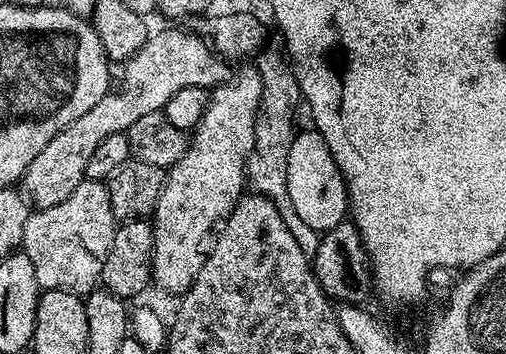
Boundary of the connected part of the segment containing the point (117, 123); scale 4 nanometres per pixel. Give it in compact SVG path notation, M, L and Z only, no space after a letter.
M159 30L156 34L155 31L148 33L142 48L128 58L122 67L123 83L120 84L119 91L116 94L115 91L108 92L104 98L97 100L97 104L93 104L93 108L85 112L85 116L77 116L73 124L59 130L57 136L53 136L53 140L49 140L49 144L45 144L45 148L41 148L37 156L33 156L33 164L29 164L21 179L22 193L32 207L44 210L53 208L53 204L61 204L61 200L68 198L69 192L73 192L73 188L77 188L77 184L81 184L87 178L89 160L93 157L97 144L101 144L105 136L126 132L133 124L137 124L137 120L141 120L141 116L160 113L169 96L173 96L173 92L181 92L181 88L190 86L214 88L228 81L228 63L211 49L205 39L194 32L184 30Z

